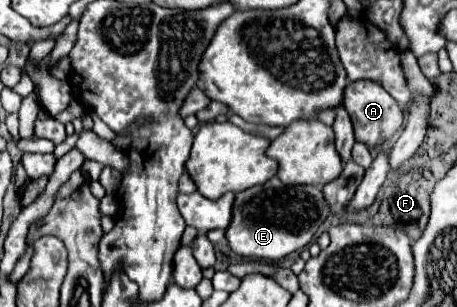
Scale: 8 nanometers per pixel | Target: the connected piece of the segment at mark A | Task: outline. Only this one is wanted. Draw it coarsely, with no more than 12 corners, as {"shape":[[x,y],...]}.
{"shape":[[375,81],[343,95],[355,139],[379,145],[403,125],[399,103]]}

